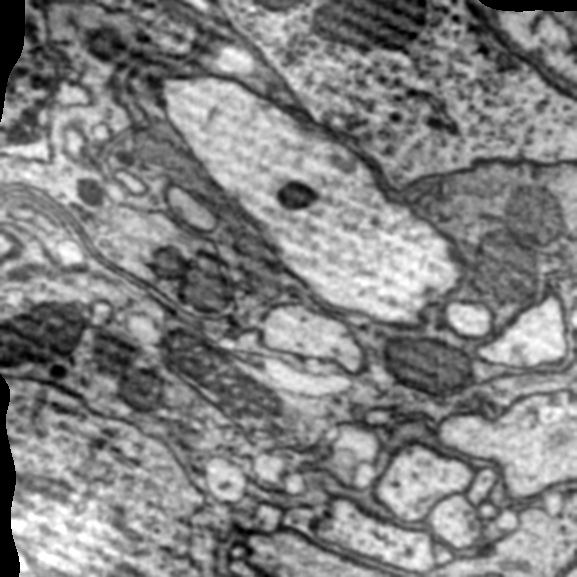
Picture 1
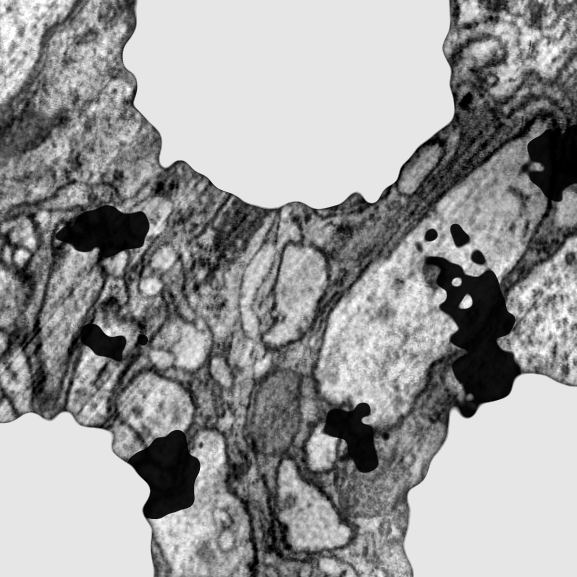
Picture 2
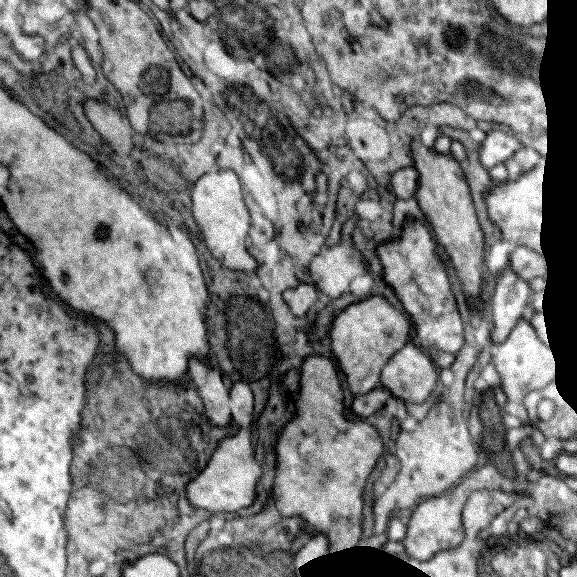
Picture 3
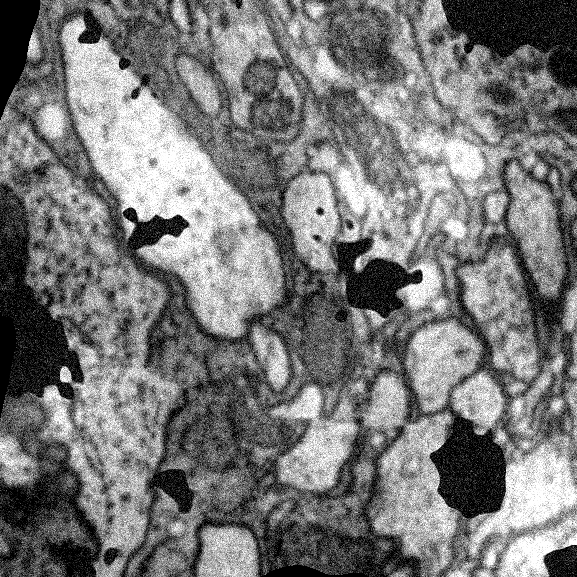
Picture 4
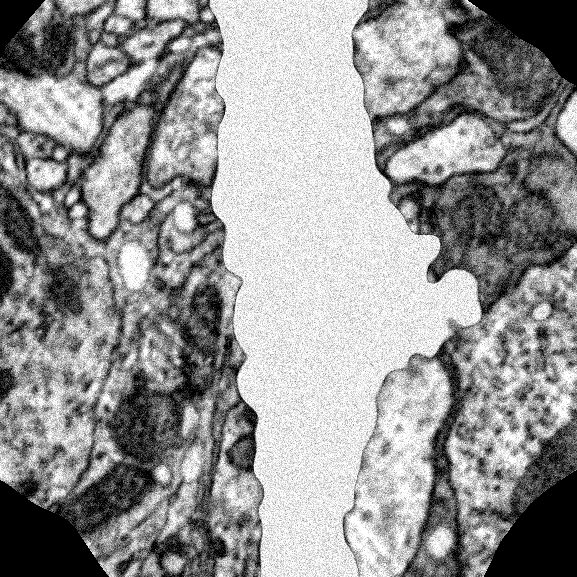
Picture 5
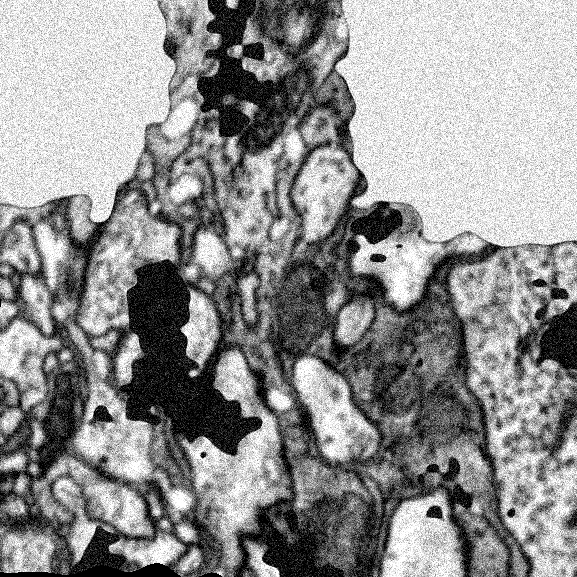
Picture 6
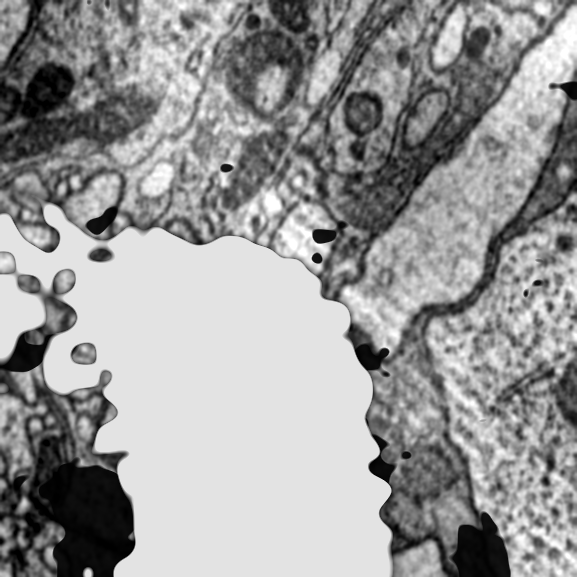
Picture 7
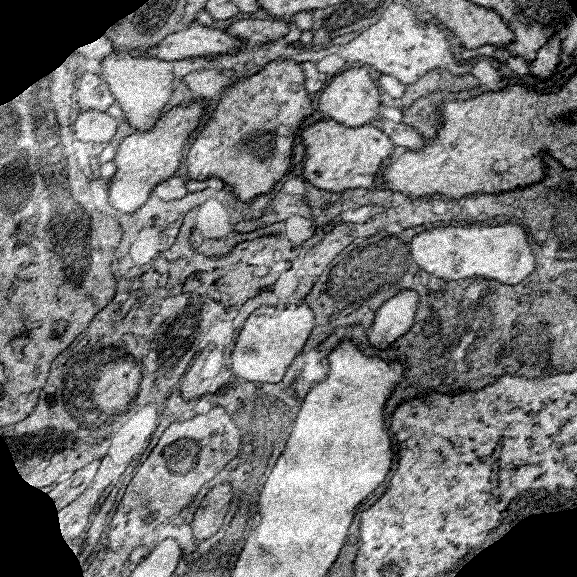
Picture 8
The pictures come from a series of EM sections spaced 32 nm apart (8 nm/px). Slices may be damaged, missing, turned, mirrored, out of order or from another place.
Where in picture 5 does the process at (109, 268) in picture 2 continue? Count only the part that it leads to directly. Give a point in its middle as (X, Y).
(136, 209)

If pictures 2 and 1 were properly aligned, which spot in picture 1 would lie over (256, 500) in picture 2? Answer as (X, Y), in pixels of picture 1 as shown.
(513, 383)

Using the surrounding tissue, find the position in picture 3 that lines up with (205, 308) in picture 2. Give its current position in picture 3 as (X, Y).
(318, 233)

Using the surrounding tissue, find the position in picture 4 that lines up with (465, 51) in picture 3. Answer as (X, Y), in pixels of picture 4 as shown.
(574, 83)

